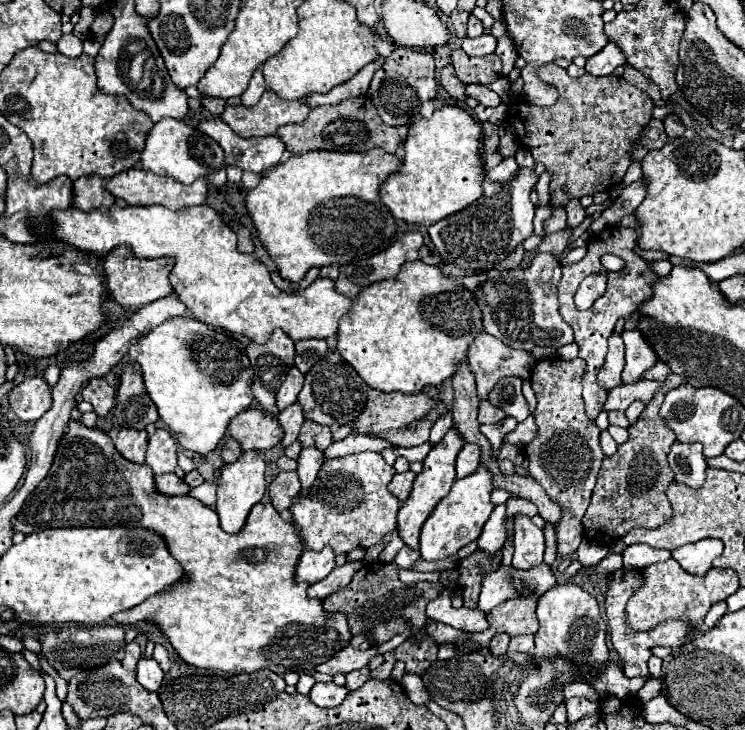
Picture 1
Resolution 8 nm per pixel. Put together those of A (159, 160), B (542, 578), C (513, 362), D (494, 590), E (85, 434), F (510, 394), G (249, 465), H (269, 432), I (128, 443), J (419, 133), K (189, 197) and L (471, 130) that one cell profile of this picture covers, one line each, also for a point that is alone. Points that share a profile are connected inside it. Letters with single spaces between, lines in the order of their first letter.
A
B D
C
E
F
G
H
I
J L
K

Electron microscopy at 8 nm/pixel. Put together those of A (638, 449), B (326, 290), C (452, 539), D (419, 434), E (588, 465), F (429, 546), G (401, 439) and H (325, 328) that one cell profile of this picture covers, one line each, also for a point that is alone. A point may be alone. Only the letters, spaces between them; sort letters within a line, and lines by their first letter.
A
B H
C F
D G
E

